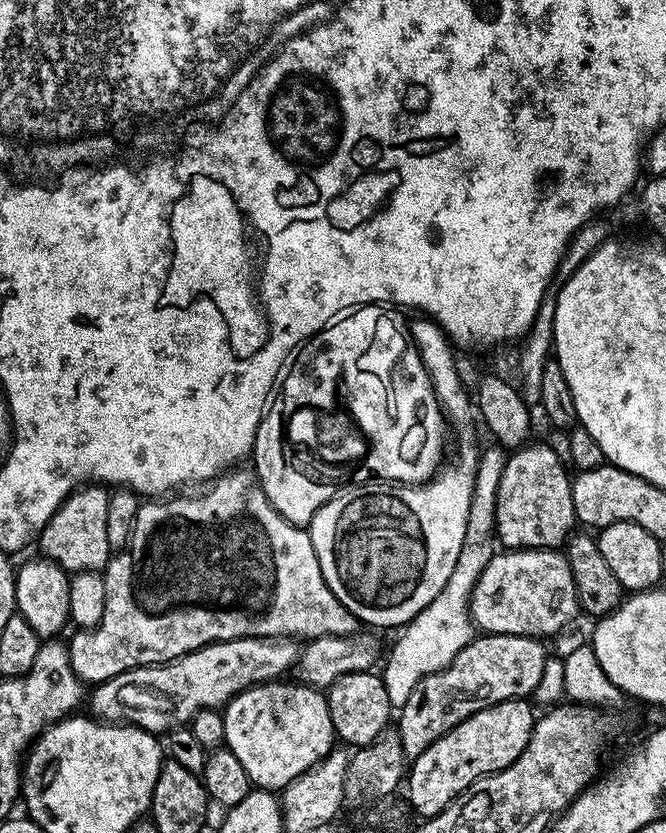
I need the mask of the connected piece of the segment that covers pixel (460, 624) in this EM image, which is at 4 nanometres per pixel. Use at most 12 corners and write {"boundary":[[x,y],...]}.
{"boundary":[[479,453],[458,562],[383,661],[399,710],[474,638],[472,591],[494,555],[509,453]]}

